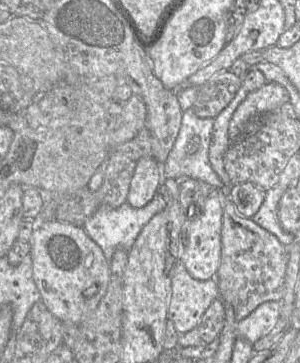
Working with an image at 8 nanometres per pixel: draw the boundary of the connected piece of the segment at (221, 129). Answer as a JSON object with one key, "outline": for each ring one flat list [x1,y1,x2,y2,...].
{"outline":[[240,87,232,101,214,118,209,148,209,160,213,170,217,173,226,189,231,185,229,175,224,168,224,155,231,143,229,124,238,105,249,93,255,90,257,89,246,91]]}

